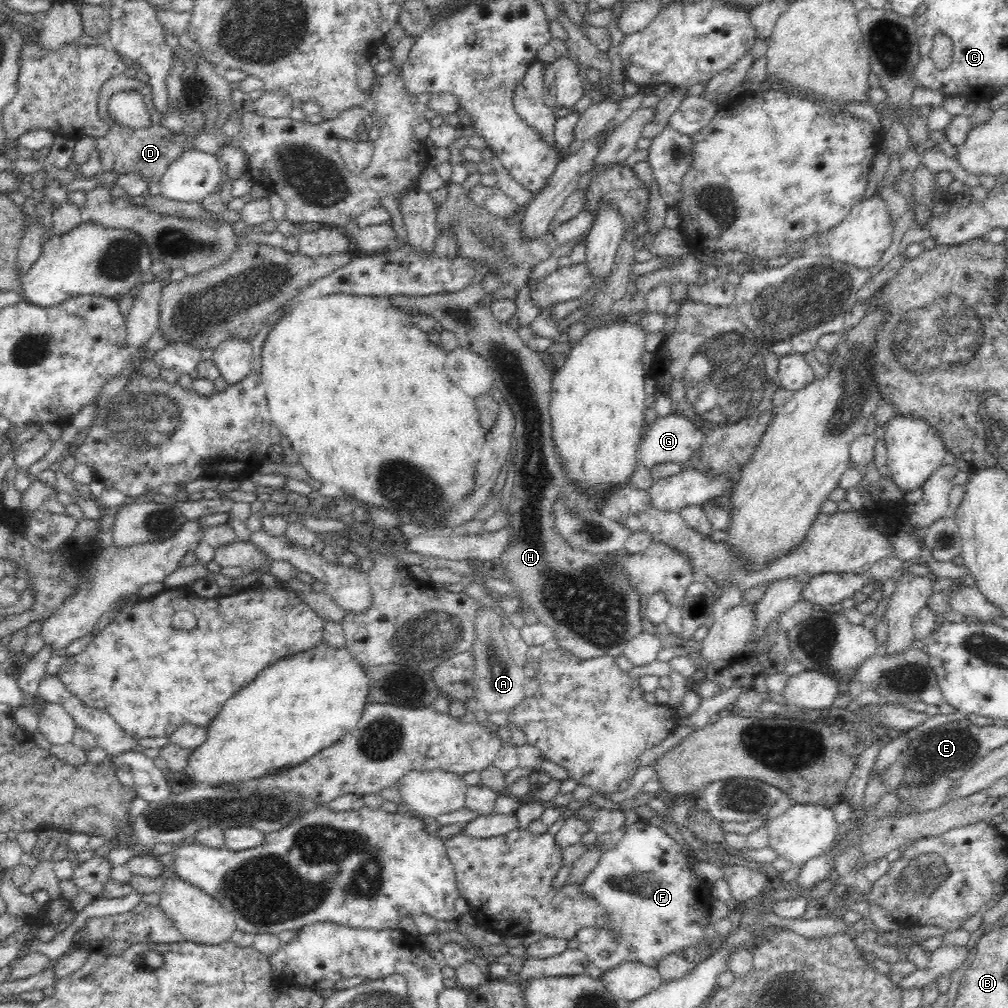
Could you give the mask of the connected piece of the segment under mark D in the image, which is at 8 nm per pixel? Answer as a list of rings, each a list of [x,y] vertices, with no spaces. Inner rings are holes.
[[[116,75],[111,79],[108,79],[106,83],[103,84],[99,94],[99,115],[100,118],[104,119],[109,126],[108,132],[101,137],[92,138],[92,137],[82,137],[75,141],[75,154],[74,158],[72,158],[72,162],[75,164],[82,165],[89,160],[89,157],[97,151],[100,153],[100,157],[102,157],[102,168],[104,171],[112,171],[118,174],[124,173],[138,173],[143,174],[148,177],[150,184],[152,182],[158,183],[162,174],[166,172],[168,166],[177,160],[183,152],[188,148],[188,139],[192,140],[192,137],[187,138],[184,135],[176,134],[170,132],[170,130],[166,129],[164,126],[160,125],[163,119],[163,113],[156,111],[156,107],[154,107],[154,103],[152,103],[152,89],[149,83],[144,84],[144,82],[140,81],[137,77],[132,78],[124,75]],[[123,90],[136,90],[142,94],[142,99],[144,99],[144,105],[149,110],[150,124],[148,126],[142,126],[142,128],[130,128],[122,126],[118,124],[109,113],[108,105],[110,97],[116,92],[120,92]]]

